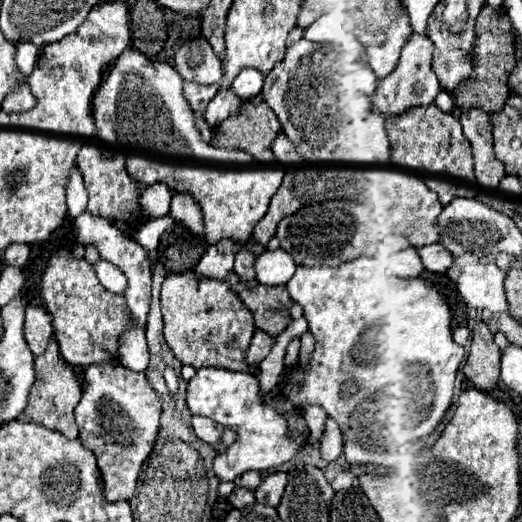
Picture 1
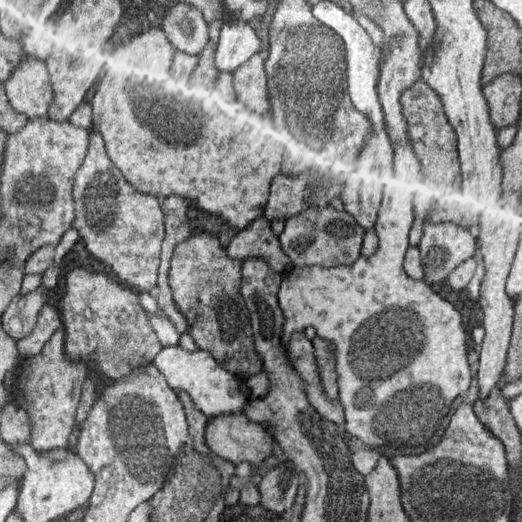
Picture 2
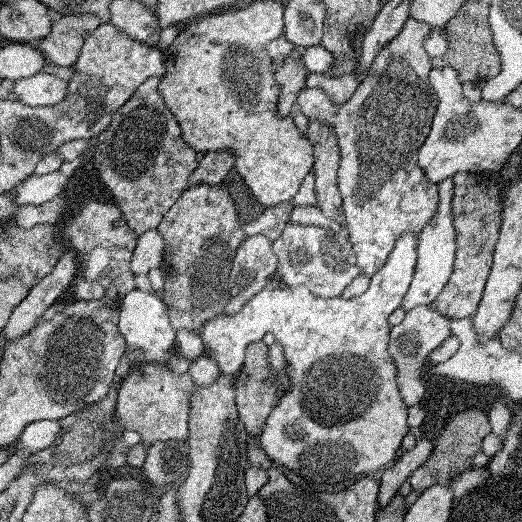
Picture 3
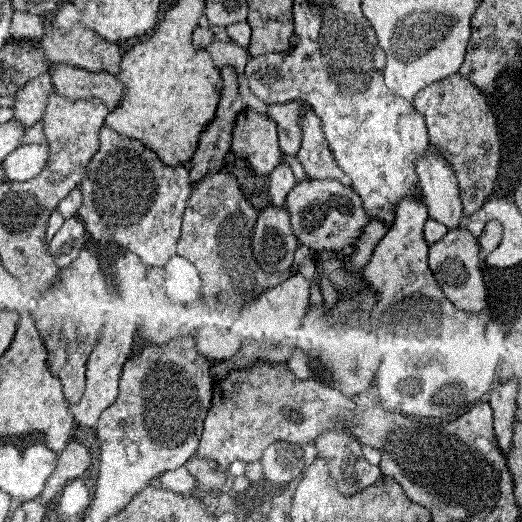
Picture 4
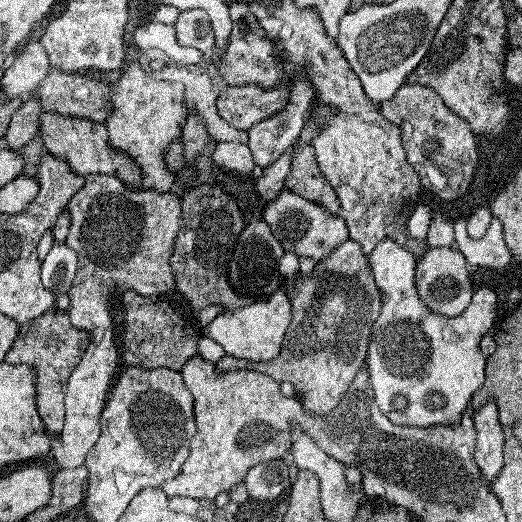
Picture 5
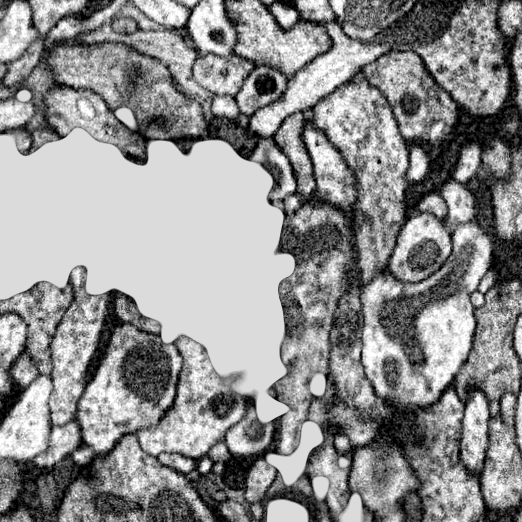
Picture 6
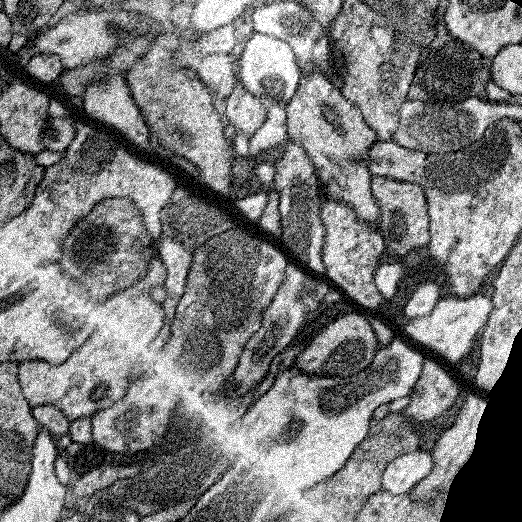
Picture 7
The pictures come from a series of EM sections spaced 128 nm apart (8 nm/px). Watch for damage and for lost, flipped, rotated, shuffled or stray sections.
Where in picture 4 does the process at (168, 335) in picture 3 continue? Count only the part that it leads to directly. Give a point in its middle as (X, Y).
(219, 348)

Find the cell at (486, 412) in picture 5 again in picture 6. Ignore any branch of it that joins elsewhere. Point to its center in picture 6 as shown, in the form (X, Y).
(474, 444)

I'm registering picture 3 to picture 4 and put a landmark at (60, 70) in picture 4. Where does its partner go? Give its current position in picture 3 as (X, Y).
(125, 16)

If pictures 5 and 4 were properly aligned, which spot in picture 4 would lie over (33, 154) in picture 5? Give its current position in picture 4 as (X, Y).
(55, 115)

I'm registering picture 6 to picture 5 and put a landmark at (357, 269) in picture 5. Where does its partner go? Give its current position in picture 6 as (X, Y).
(343, 230)

